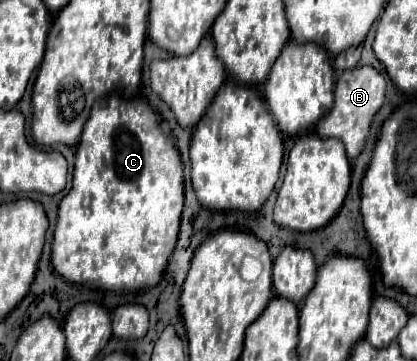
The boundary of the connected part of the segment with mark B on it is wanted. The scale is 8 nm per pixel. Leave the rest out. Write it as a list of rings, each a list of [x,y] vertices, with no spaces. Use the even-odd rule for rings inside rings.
[[[362,65],[362,67],[356,67],[354,71],[342,71],[342,75],[338,75],[336,87],[334,87],[334,107],[330,109],[328,115],[324,115],[318,121],[316,133],[320,137],[342,139],[342,143],[346,147],[346,155],[352,161],[354,157],[358,157],[358,153],[364,147],[364,139],[366,139],[370,121],[384,103],[384,91],[386,91],[384,73],[376,71],[372,65]]]

